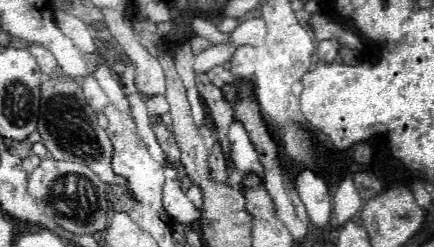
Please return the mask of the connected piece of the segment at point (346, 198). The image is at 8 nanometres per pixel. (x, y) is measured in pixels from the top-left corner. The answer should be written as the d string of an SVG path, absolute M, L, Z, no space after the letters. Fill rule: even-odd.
M344 179L336 193L334 193L334 207L332 207L332 217L330 217L330 229L338 229L342 227L348 219L356 217L358 209L360 209L362 197L358 193L358 189L354 187L352 179Z

